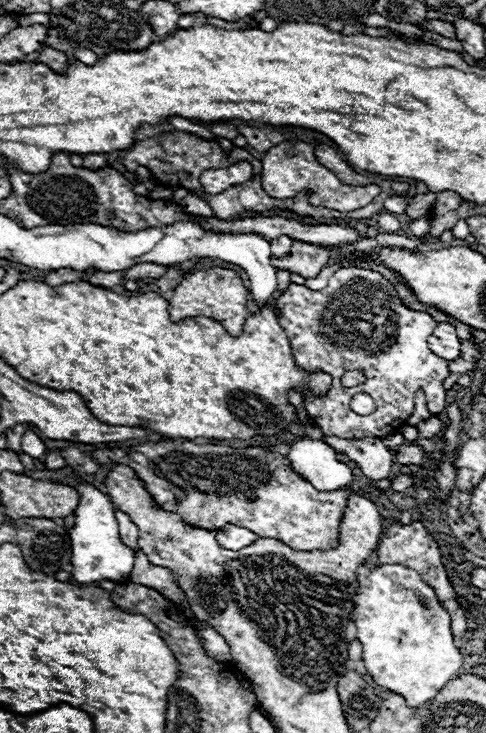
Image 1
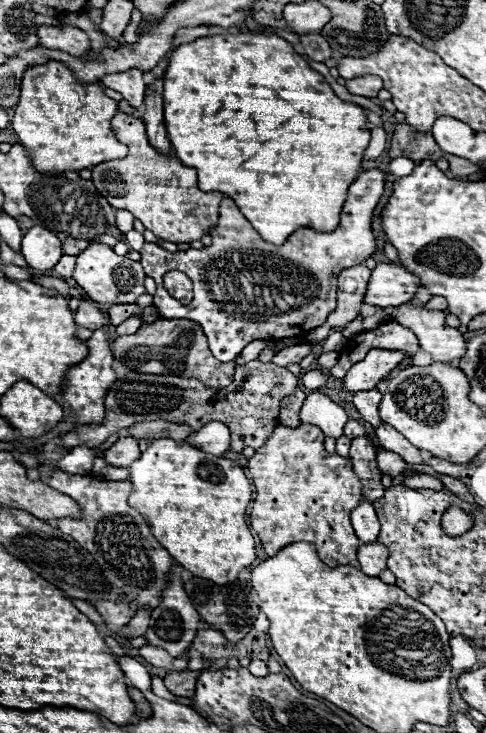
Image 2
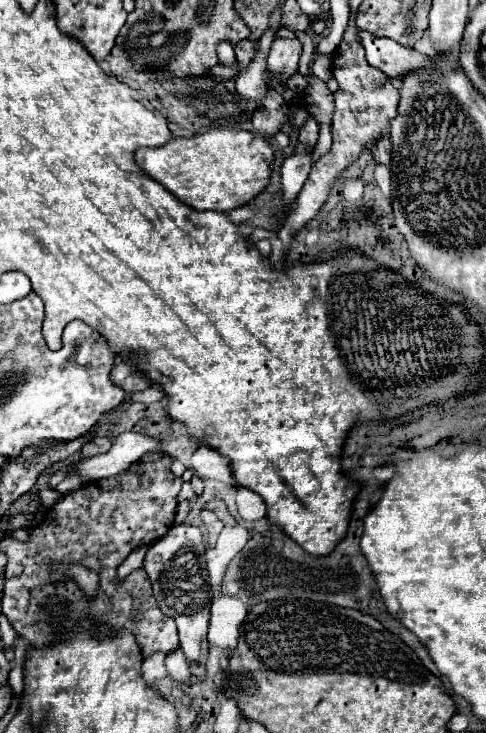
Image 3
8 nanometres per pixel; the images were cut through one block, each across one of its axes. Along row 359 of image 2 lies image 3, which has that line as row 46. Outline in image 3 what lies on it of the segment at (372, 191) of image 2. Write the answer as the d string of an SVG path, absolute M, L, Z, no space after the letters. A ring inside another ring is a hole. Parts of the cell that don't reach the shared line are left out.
M228 40L218 42L216 54L218 54L220 66L240 66L240 62L238 62L238 58L236 58L236 54L234 54L234 44L230 44Z

